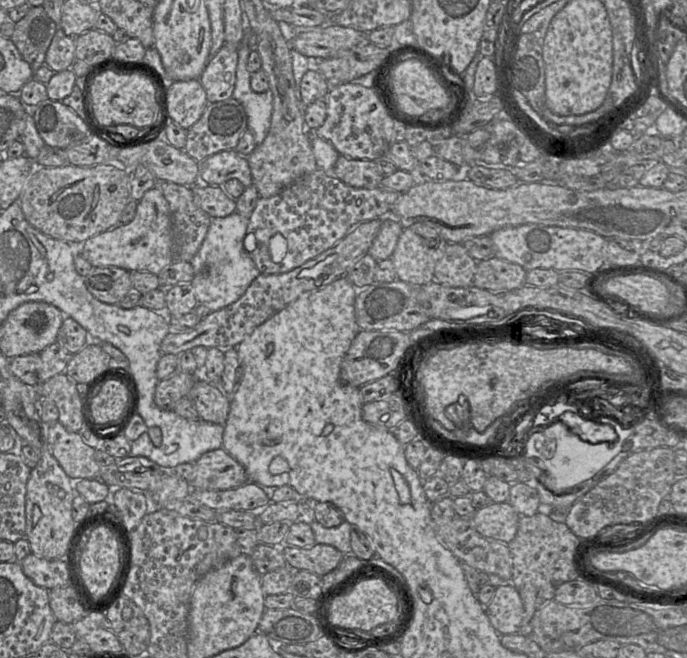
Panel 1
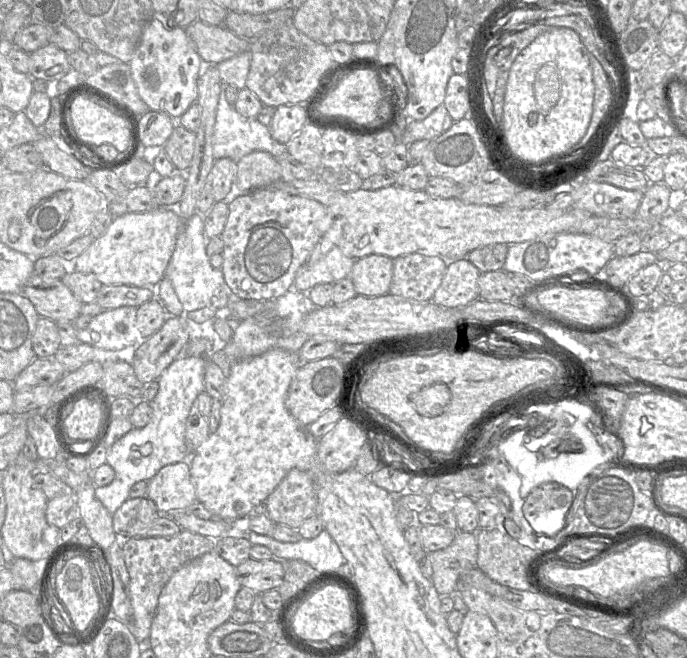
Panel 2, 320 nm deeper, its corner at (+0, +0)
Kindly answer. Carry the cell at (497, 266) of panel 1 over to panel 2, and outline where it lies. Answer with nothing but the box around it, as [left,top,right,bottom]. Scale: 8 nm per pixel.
[432,258,481,308]

